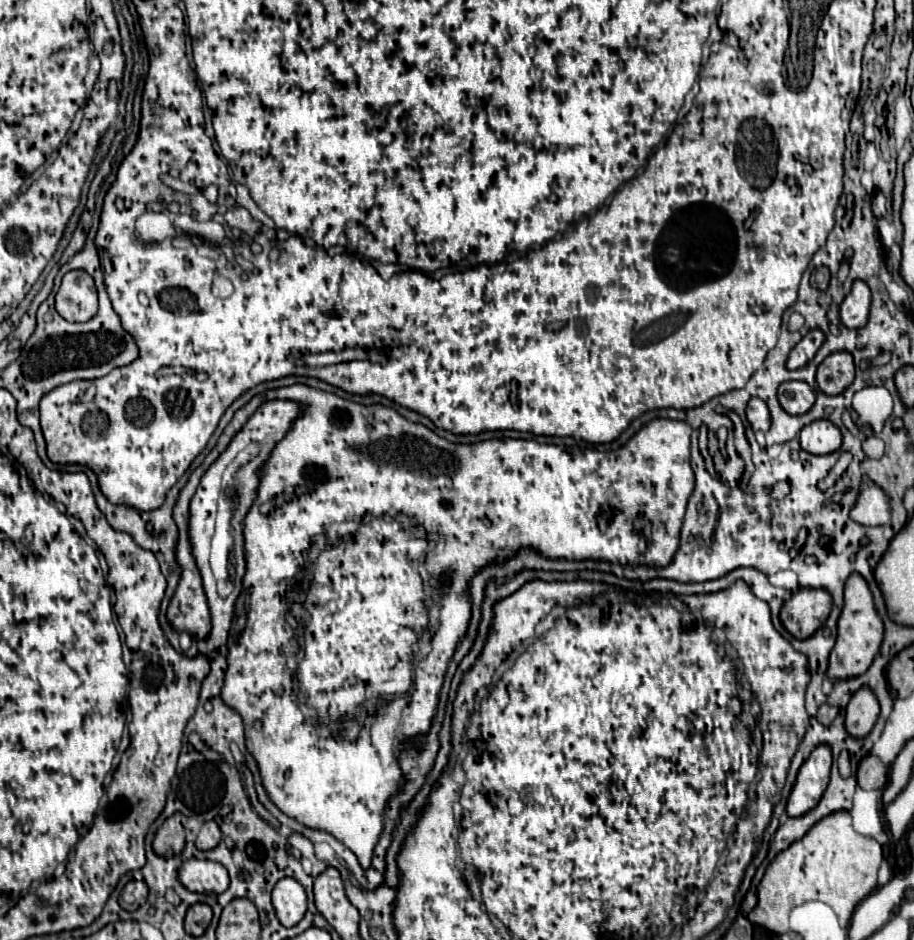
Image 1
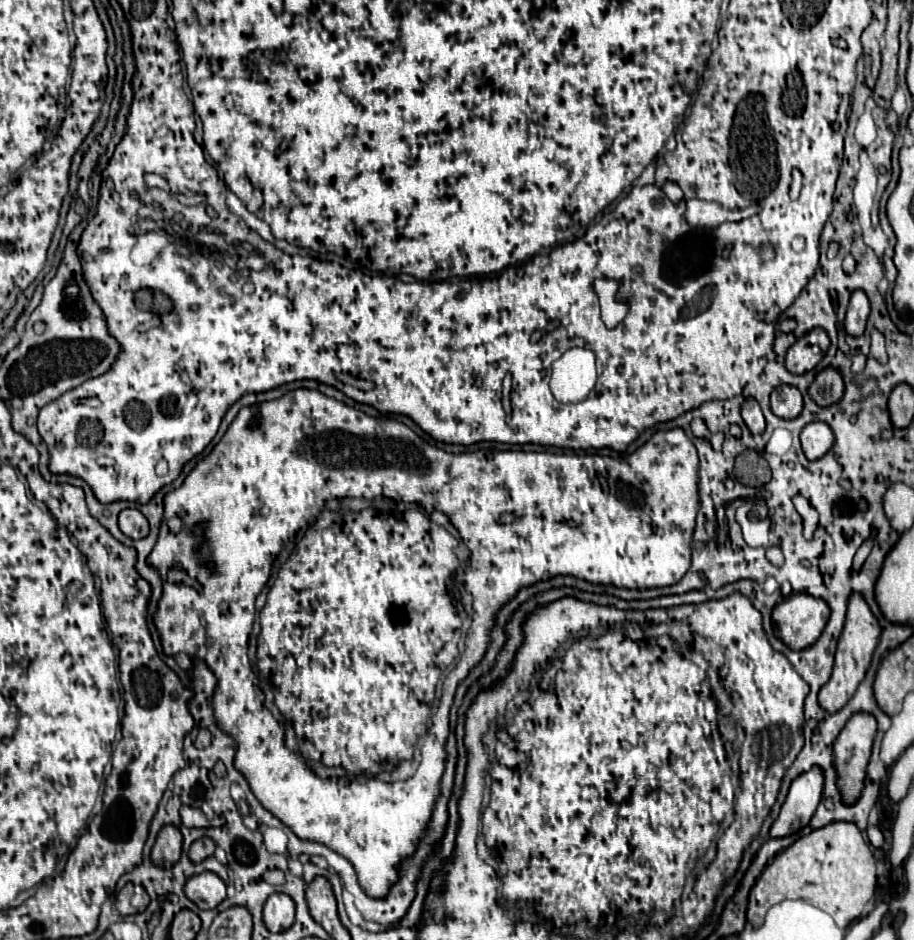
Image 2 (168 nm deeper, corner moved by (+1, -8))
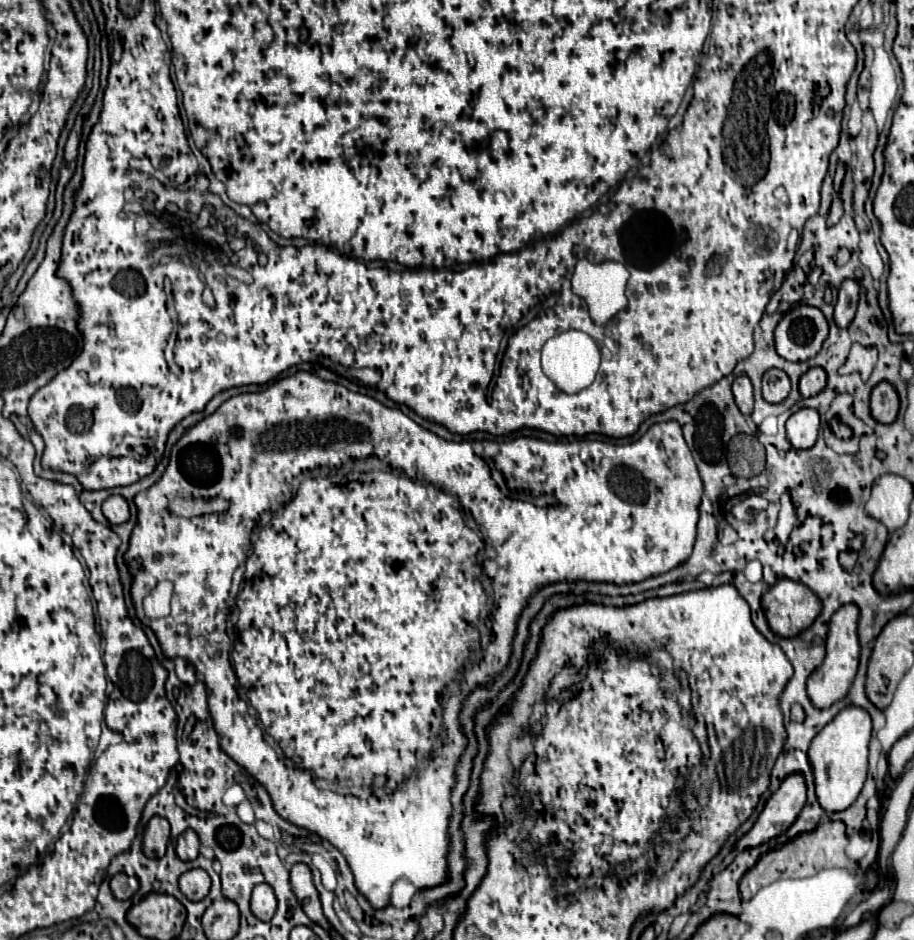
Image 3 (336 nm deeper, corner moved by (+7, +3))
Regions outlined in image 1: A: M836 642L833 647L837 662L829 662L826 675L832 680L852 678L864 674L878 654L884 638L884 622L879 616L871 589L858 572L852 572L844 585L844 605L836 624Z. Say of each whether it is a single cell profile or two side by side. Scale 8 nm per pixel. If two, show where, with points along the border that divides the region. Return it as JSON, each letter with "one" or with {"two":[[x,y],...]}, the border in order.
{"A":"one"}

